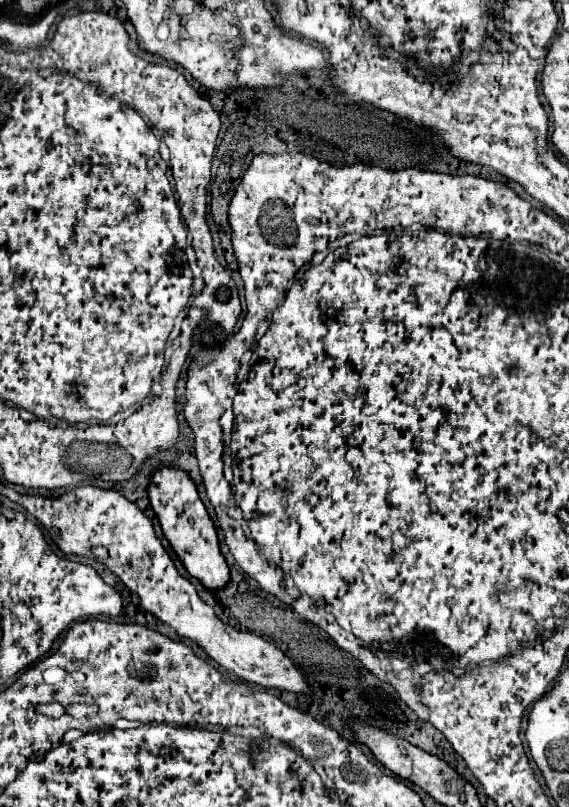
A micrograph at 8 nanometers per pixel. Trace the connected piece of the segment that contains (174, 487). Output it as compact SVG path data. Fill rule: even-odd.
M160 468L150 480L148 494L150 494L150 504L162 524L164 536L168 538L172 550L176 552L188 574L200 580L200 584L210 592L226 588L230 584L230 570L220 552L220 542L216 536L214 522L210 520L204 504L200 502L198 490L194 482L188 478L188 474L174 468Z

